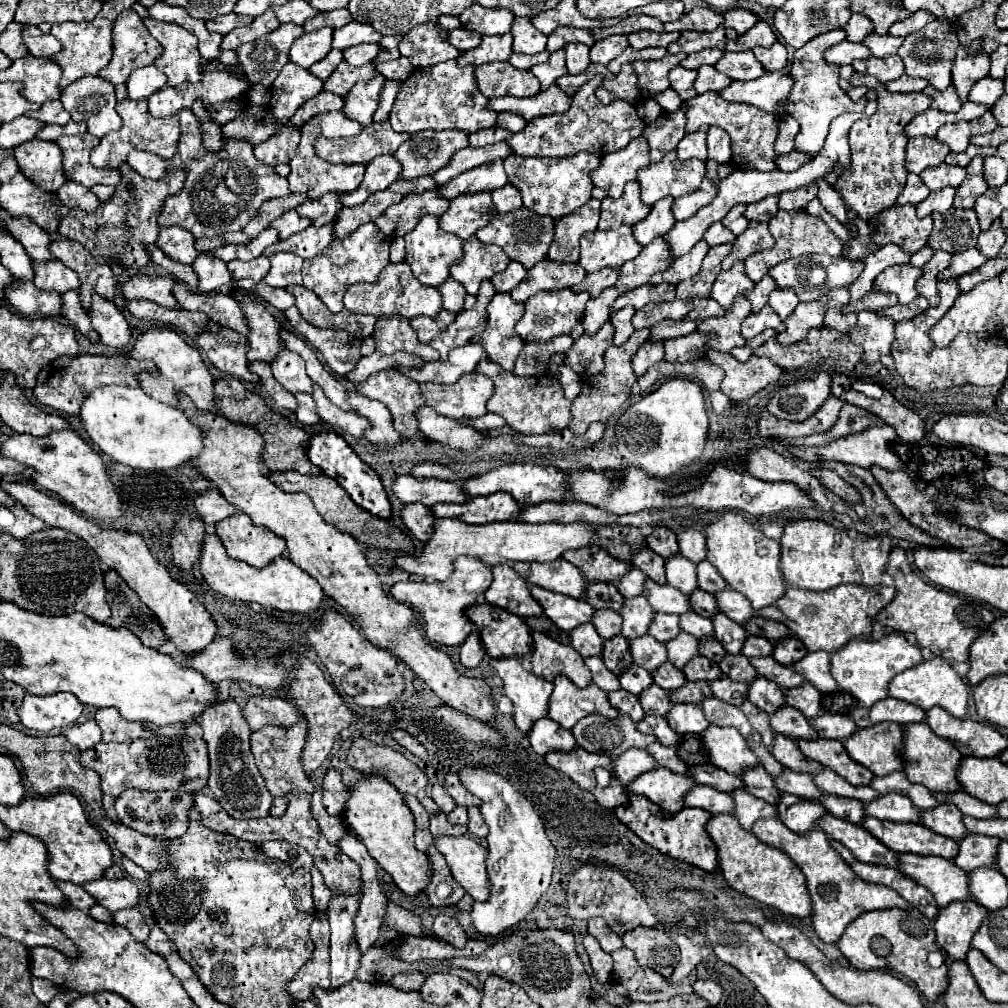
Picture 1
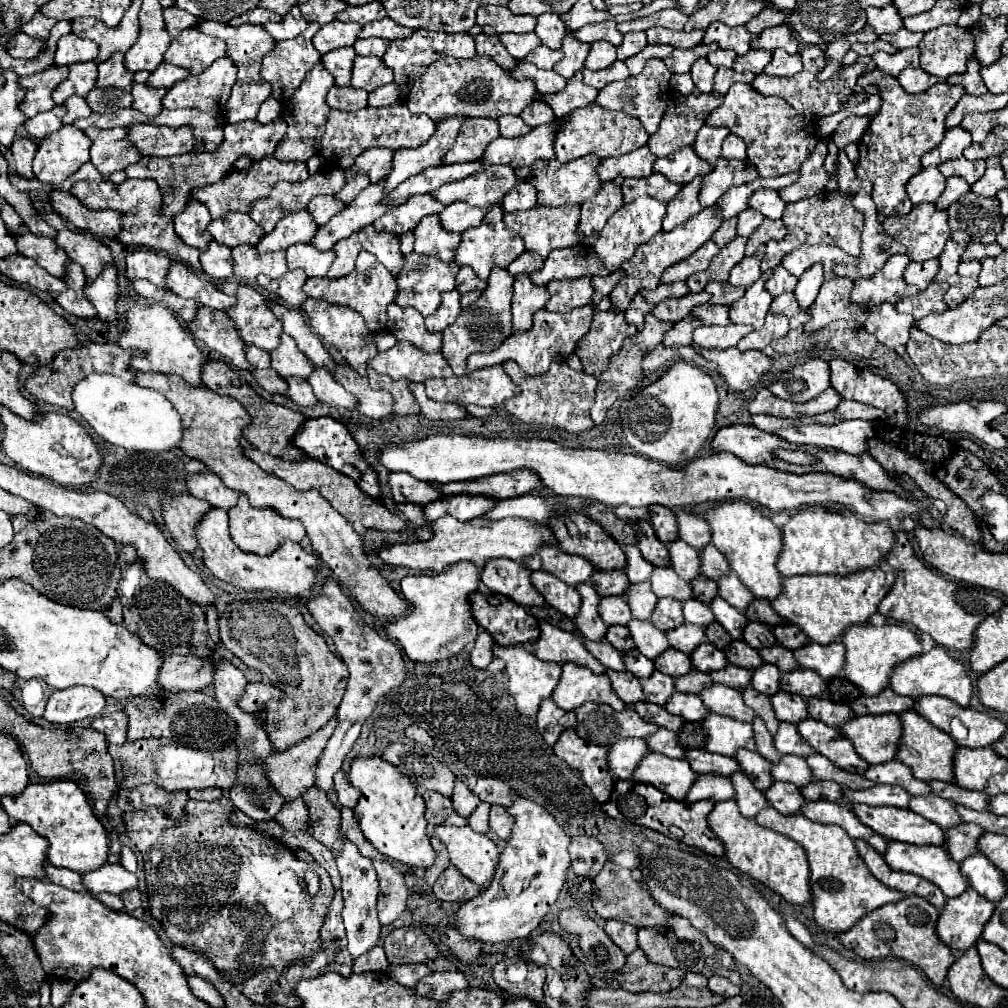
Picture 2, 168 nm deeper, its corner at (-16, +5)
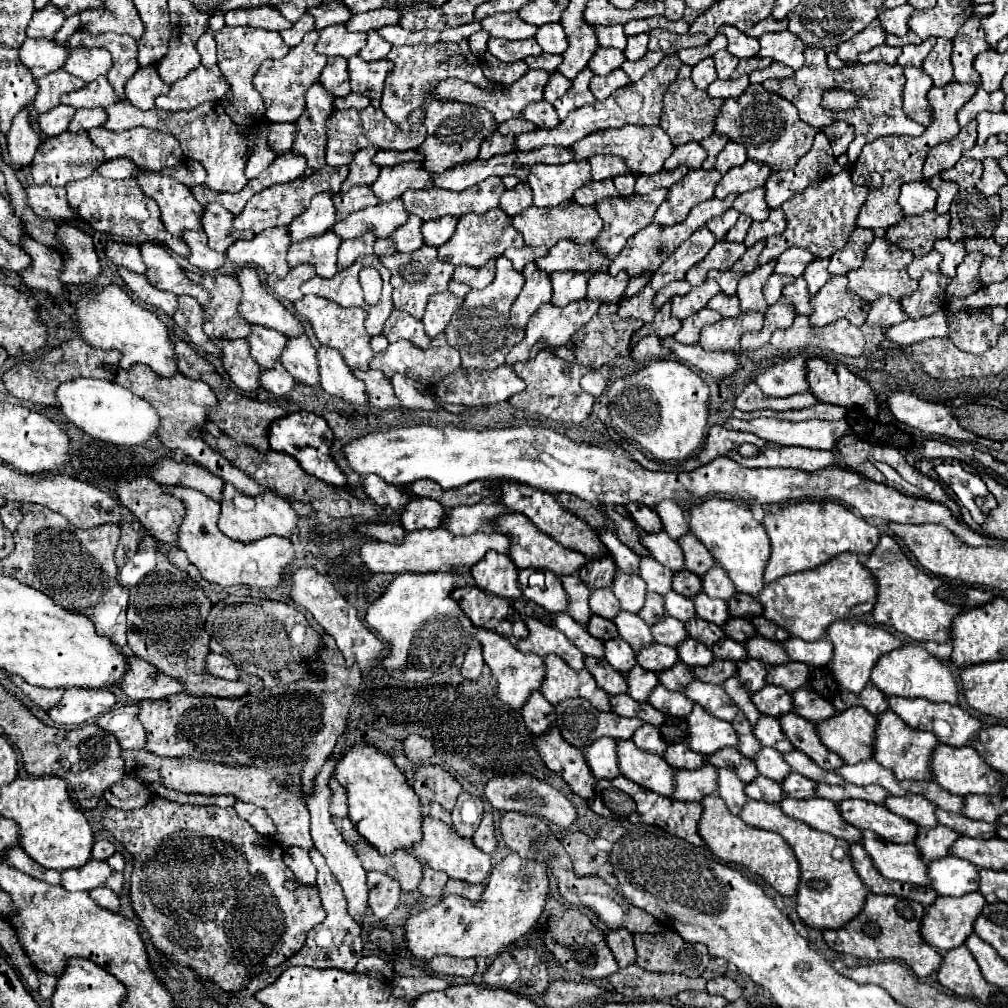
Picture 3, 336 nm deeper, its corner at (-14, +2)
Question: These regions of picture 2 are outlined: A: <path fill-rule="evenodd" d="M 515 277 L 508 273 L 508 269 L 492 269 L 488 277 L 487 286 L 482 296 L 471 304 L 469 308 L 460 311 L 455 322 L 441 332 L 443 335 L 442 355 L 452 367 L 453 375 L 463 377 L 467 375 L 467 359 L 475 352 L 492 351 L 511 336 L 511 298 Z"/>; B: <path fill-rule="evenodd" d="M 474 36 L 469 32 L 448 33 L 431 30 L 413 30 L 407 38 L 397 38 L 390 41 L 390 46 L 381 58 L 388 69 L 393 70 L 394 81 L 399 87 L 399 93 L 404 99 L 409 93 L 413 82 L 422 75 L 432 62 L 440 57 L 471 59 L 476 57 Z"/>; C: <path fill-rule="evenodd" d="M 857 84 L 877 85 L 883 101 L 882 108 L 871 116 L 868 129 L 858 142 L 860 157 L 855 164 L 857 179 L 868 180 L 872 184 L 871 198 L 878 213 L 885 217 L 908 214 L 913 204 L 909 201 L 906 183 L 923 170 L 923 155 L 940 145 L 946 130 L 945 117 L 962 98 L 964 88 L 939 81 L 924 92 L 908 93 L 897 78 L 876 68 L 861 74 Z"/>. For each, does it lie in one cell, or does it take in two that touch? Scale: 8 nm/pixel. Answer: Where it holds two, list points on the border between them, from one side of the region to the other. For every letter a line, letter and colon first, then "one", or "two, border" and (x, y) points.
A: one
B: one
C: one

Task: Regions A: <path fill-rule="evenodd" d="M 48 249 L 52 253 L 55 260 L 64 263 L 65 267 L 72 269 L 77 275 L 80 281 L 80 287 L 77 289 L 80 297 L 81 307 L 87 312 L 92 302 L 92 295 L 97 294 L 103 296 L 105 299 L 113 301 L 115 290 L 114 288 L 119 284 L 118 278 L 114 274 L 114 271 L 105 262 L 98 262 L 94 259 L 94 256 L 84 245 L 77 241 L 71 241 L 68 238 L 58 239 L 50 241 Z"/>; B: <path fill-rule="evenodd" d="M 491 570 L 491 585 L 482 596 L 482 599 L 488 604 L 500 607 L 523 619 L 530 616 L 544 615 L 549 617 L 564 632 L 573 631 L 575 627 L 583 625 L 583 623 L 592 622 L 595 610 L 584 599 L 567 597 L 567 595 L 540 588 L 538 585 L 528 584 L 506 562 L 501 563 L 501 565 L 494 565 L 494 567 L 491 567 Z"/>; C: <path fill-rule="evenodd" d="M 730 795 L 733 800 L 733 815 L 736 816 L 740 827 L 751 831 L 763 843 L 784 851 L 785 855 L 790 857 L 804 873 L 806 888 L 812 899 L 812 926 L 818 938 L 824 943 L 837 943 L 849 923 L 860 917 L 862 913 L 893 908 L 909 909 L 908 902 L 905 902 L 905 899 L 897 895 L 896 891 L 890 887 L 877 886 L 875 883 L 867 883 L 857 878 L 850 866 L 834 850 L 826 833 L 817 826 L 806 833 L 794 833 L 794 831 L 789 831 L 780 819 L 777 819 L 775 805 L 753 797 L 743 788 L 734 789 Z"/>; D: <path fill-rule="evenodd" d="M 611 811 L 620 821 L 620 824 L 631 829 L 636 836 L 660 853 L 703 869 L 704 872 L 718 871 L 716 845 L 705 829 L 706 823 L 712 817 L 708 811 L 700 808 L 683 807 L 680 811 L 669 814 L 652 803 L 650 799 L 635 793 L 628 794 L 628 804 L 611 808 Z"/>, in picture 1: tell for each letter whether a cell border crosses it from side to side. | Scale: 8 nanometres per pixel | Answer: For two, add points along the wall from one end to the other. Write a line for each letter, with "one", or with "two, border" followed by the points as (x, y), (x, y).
A: one
B: two, border (529, 584), (530, 595), (537, 602), (543, 614)
C: two, border (776, 818), (759, 818), (751, 826), (751, 830)
D: one

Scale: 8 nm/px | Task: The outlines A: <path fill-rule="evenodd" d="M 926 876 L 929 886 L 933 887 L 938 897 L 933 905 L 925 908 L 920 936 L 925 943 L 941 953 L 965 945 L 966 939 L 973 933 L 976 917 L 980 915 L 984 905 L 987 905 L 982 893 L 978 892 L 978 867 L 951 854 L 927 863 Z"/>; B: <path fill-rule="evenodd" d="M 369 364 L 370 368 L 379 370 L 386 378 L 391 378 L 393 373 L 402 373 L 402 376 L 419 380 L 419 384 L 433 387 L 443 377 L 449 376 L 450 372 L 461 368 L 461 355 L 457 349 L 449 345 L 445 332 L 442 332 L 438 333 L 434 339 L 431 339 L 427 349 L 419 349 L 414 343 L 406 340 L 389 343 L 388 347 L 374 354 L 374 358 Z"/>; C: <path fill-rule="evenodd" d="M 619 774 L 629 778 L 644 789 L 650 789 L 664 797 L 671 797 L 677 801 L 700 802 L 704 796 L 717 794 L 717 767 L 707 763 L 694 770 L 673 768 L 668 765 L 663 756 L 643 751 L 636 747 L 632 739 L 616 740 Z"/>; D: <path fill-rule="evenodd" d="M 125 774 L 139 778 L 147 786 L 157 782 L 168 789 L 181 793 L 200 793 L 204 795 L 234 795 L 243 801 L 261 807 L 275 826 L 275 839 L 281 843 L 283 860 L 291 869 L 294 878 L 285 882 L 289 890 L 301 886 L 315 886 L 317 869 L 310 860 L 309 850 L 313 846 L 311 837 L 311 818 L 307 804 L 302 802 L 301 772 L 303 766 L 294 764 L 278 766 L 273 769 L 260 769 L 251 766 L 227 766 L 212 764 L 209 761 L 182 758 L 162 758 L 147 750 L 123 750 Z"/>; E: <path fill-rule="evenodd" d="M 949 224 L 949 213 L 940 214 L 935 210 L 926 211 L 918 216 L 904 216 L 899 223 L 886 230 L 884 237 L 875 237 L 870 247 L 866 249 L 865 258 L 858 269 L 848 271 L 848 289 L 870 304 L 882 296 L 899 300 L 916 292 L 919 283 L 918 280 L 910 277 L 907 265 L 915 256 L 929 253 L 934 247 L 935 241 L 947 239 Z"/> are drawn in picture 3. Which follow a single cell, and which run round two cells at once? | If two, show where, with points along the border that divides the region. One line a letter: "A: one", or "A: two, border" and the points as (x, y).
A: two, border (977, 891), (966, 892), (961, 896), (938, 896)
B: one
C: two, border (673, 768), (673, 791), (671, 796)
D: two, border (284, 849), (289, 846), (300, 846), (308, 851)
E: two, border (885, 235), (891, 242), (901, 248), (908, 248), (915, 255)

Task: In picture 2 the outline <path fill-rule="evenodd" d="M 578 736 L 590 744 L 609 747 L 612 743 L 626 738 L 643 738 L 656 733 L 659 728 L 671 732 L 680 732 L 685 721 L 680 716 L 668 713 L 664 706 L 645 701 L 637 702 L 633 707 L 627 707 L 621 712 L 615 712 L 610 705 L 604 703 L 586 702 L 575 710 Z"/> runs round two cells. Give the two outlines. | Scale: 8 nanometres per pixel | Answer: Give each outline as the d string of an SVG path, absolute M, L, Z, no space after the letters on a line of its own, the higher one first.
M648 701L637 702L633 706L633 710L636 710L639 716L647 722L652 722L659 728L666 728L671 732L680 732L682 725L685 723L680 716L668 713L664 706L658 706Z
M586 702L575 710L578 736L590 744L609 747L626 738L643 738L656 733L659 727L640 717L633 707L615 712L610 705Z

